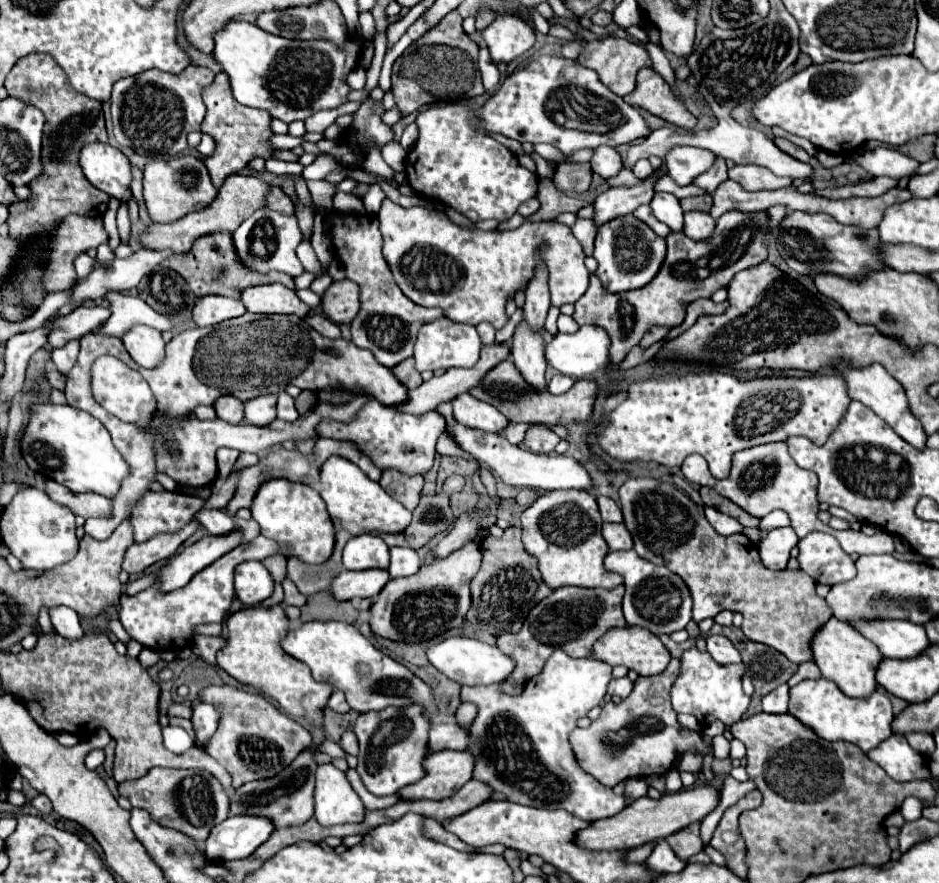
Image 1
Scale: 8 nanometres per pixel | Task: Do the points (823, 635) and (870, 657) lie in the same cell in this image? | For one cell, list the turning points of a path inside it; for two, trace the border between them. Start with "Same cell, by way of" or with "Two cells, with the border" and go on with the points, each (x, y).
Same cell, by way of (846, 650)

